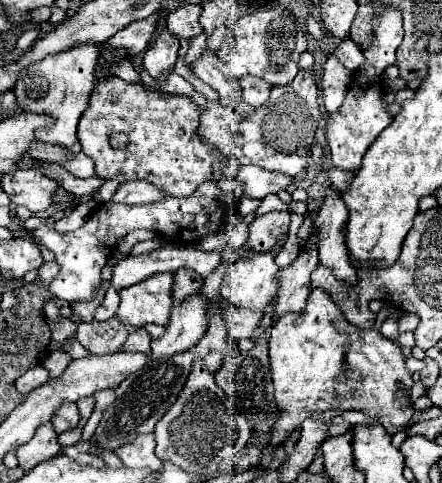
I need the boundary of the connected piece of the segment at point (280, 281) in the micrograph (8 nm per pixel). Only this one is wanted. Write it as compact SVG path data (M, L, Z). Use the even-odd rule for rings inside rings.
M312 236L310 246L306 248L304 256L298 256L296 262L282 268L280 274L276 274L278 292L274 296L276 304L272 308L272 322L276 318L284 316L286 312L298 312L304 310L306 300L310 296L310 274L318 266L318 250L316 250L316 236Z

